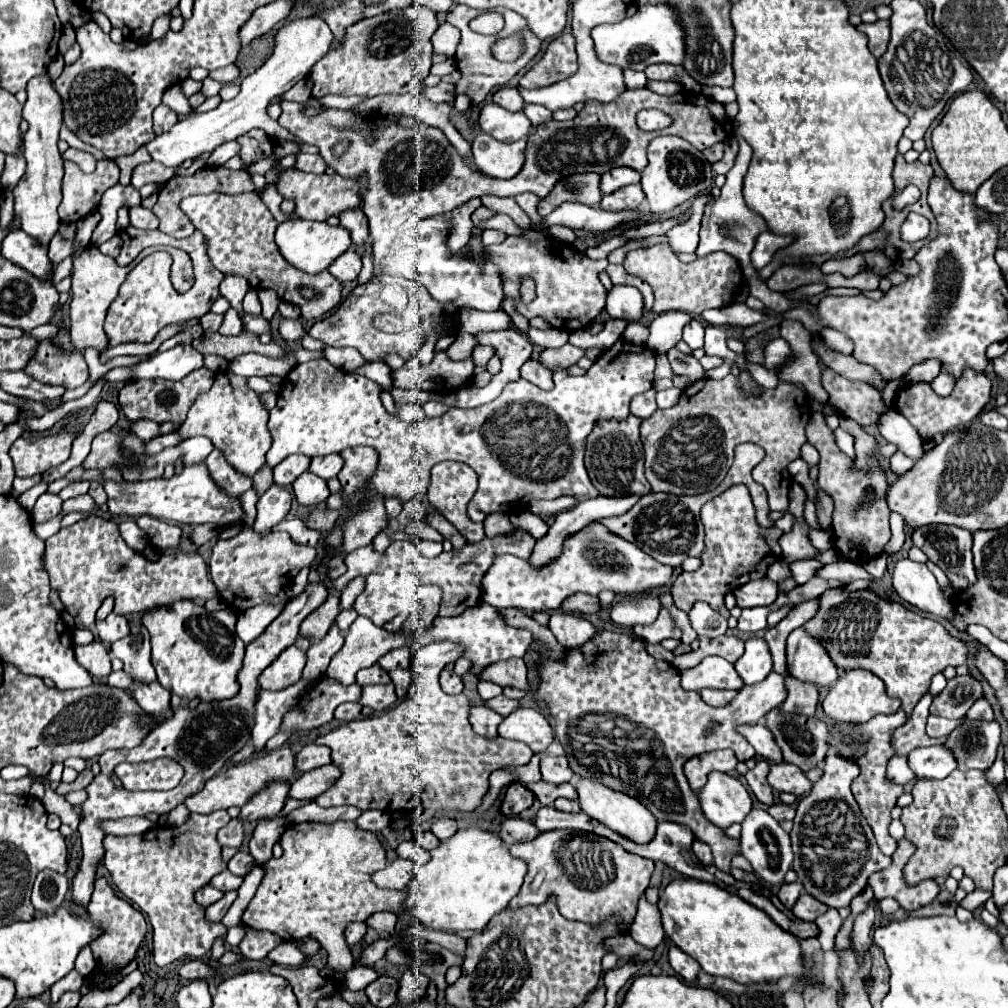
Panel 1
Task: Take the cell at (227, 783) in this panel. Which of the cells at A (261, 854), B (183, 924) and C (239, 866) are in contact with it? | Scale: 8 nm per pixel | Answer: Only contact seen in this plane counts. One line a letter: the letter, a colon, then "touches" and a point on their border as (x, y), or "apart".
A: apart
B: touches (208, 812)
C: apart

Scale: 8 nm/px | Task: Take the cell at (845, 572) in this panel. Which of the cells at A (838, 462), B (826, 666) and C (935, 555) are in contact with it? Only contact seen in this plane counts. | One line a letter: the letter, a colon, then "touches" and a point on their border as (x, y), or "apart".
A: touches (852, 561)
B: apart
C: apart

